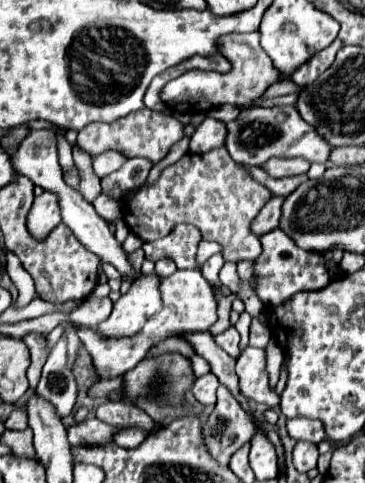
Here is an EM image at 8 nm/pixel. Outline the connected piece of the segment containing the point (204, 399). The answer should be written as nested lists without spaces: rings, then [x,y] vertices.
[[[205,374],[195,380],[195,386],[191,388],[191,392],[197,398],[197,402],[201,402],[203,406],[215,406],[217,386],[219,386],[219,380],[213,374]]]

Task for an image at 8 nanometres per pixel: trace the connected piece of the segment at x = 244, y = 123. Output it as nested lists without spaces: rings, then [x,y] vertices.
[[[295,106],[249,108],[239,112],[233,122],[227,122],[225,148],[237,164],[245,166],[261,166],[269,158],[305,158],[309,162],[325,164],[331,154],[331,146],[299,116]]]

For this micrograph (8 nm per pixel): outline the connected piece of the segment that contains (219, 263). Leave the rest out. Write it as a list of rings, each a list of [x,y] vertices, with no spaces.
[[[213,254],[205,264],[203,264],[203,268],[201,268],[201,274],[203,274],[203,278],[213,286],[213,288],[221,288],[221,284],[219,284],[219,270],[223,268],[223,264],[225,264],[225,260],[223,260],[223,256],[221,254]]]

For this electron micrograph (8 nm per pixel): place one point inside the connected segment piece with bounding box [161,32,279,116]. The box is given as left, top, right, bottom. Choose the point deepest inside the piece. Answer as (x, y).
(252, 72)

